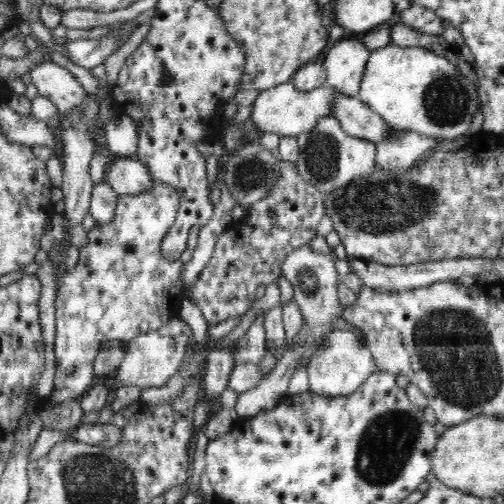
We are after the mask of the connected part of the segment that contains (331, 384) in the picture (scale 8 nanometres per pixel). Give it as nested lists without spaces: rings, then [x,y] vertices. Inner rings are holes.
[[[334,328],[326,336],[324,348],[320,348],[305,368],[308,372],[309,388],[322,396],[346,396],[360,388],[366,379],[378,371],[372,353],[367,347],[363,333]]]

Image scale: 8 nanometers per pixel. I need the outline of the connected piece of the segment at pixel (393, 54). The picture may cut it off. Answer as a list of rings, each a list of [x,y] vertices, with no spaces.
[[[391,44],[370,52],[357,97],[397,130],[411,130],[430,138],[448,140],[470,135],[470,124],[481,108],[479,86],[462,75],[456,63],[424,48],[403,48]]]

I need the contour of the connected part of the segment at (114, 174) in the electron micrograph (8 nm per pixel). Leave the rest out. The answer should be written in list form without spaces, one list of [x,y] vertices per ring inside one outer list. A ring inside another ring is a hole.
[[[136,156],[114,160],[105,172],[105,182],[119,194],[142,194],[152,188],[153,176],[148,167]]]

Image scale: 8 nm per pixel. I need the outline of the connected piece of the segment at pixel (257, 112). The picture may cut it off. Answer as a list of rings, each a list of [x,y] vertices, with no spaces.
[[[291,81],[278,86],[264,89],[253,103],[254,110],[250,119],[258,130],[264,133],[276,133],[281,137],[297,137],[302,132],[312,130],[320,118],[332,117],[337,91],[334,87],[324,84],[310,91],[298,90]]]

